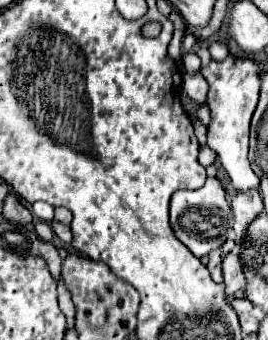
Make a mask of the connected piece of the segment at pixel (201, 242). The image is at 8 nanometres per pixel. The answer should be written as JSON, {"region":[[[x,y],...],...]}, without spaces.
{"region":[[[208,178],[206,184],[198,190],[178,190],[170,200],[170,226],[176,238],[196,256],[202,258],[214,248],[220,248],[226,242],[226,232],[232,222],[232,210],[226,200],[226,192],[218,178]]]}

